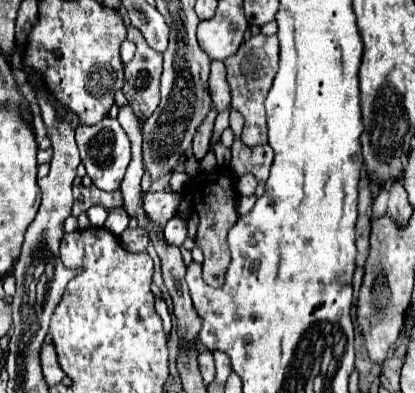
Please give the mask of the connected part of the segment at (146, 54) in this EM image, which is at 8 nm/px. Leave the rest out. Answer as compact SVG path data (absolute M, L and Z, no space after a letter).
M128 25L128 39L136 45L136 55L126 65L124 95L134 113L146 119L160 103L162 53L150 49L144 37L132 25Z

